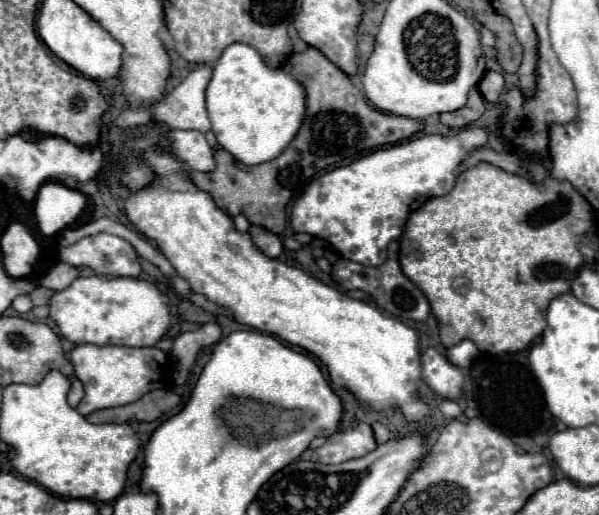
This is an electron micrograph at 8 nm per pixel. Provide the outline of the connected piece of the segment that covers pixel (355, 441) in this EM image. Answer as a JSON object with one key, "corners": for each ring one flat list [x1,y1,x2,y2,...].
{"corners":[[358,423,354,429,332,433,326,443,312,451,316,463,344,463,374,451,376,439,368,423]]}

